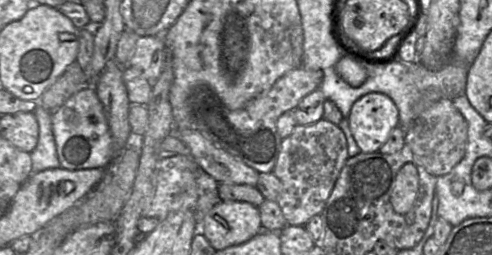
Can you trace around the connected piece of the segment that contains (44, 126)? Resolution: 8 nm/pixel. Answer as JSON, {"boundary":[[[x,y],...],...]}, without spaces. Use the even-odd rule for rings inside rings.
{"boundary":[[[37,105],[33,113],[38,122],[39,137],[36,147],[30,153],[32,173],[37,173],[46,169],[59,168],[60,162],[57,156],[51,123],[52,112]]]}

